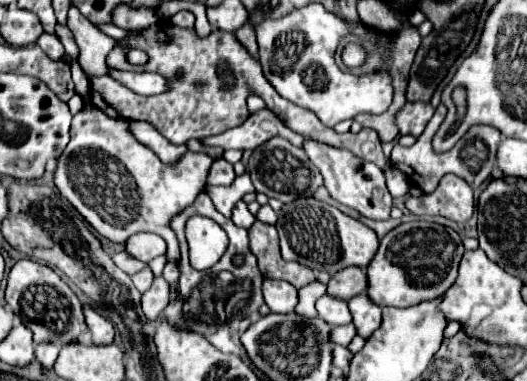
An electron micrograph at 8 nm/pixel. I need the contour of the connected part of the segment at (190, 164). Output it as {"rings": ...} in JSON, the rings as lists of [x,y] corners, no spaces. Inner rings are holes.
{"rings":[[[86,102],[72,120],[70,142],[58,158],[54,182],[100,236],[124,242],[136,232],[158,234],[158,224],[168,224],[174,214],[188,208],[206,190],[212,162],[206,152],[188,150],[174,164],[166,164],[128,132],[128,120],[110,118]]]}

